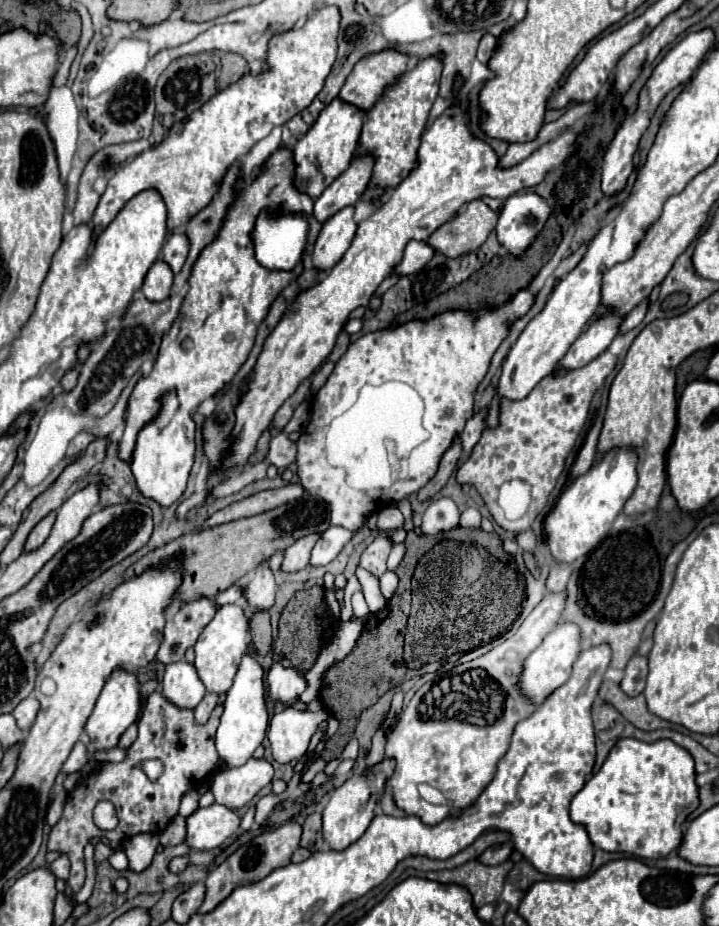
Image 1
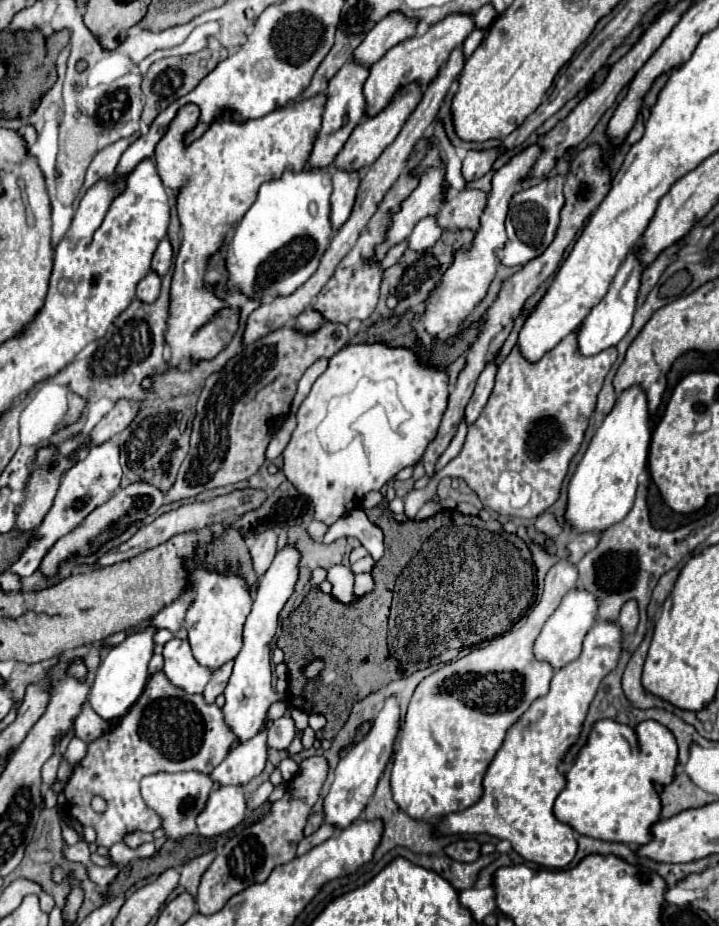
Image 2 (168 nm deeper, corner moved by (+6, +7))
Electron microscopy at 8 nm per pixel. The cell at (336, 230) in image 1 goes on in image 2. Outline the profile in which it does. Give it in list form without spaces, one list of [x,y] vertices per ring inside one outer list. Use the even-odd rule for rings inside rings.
[[[341,171],[333,173],[333,195],[331,195],[331,223],[333,229],[339,229],[351,215],[355,193],[359,187],[359,171]]]

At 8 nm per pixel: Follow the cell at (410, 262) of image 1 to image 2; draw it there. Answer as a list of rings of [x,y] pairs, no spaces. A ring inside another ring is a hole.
[[[425,217],[415,225],[415,229],[409,237],[409,249],[425,251],[425,249],[429,249],[437,243],[441,233],[443,233],[443,229],[437,225],[437,219],[435,217]]]

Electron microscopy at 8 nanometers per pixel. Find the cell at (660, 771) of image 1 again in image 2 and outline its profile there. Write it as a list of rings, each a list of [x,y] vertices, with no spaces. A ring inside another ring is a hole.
[[[599,719],[571,769],[565,773],[567,785],[557,795],[553,813],[561,823],[567,823],[581,835],[645,845],[651,841],[649,827],[661,813],[657,787],[673,781],[675,765],[677,743],[665,725],[649,719],[637,727],[629,727],[613,719]]]

